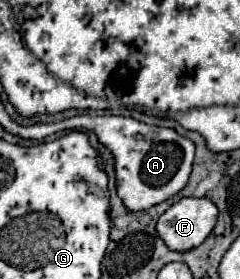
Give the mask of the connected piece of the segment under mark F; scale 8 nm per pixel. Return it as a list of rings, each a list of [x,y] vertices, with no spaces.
[[[181,198],[159,216],[155,228],[171,250],[187,252],[211,234],[215,222],[217,206],[209,198]]]

